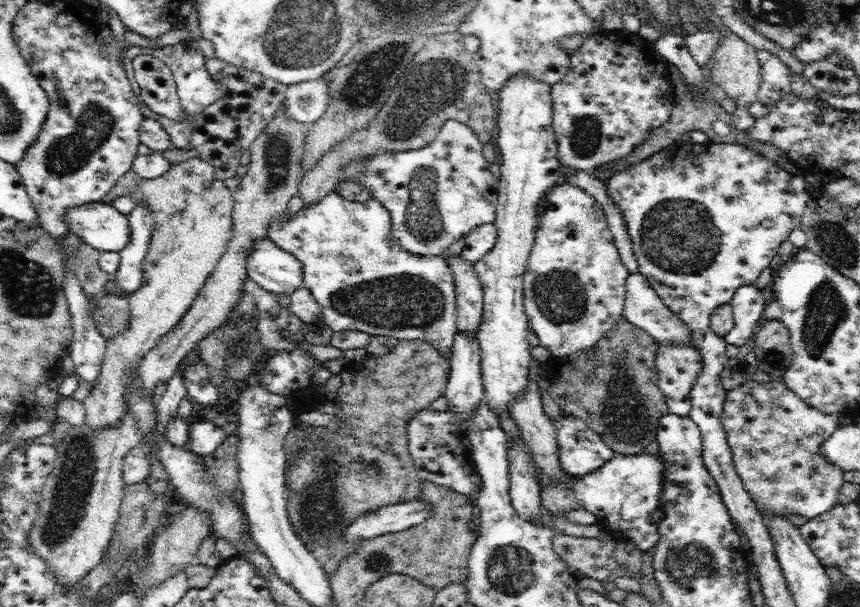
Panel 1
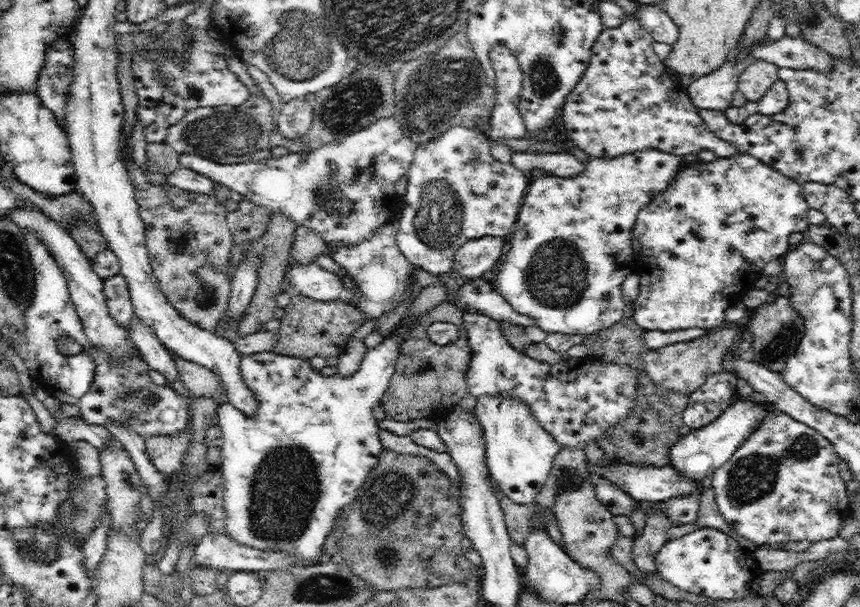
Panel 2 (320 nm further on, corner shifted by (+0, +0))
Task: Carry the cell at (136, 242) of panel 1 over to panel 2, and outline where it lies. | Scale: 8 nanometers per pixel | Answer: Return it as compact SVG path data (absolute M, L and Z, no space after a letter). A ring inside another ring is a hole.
M118 273L116 276L104 278L103 294L112 319L118 323L118 326L128 329L136 314L124 276Z

